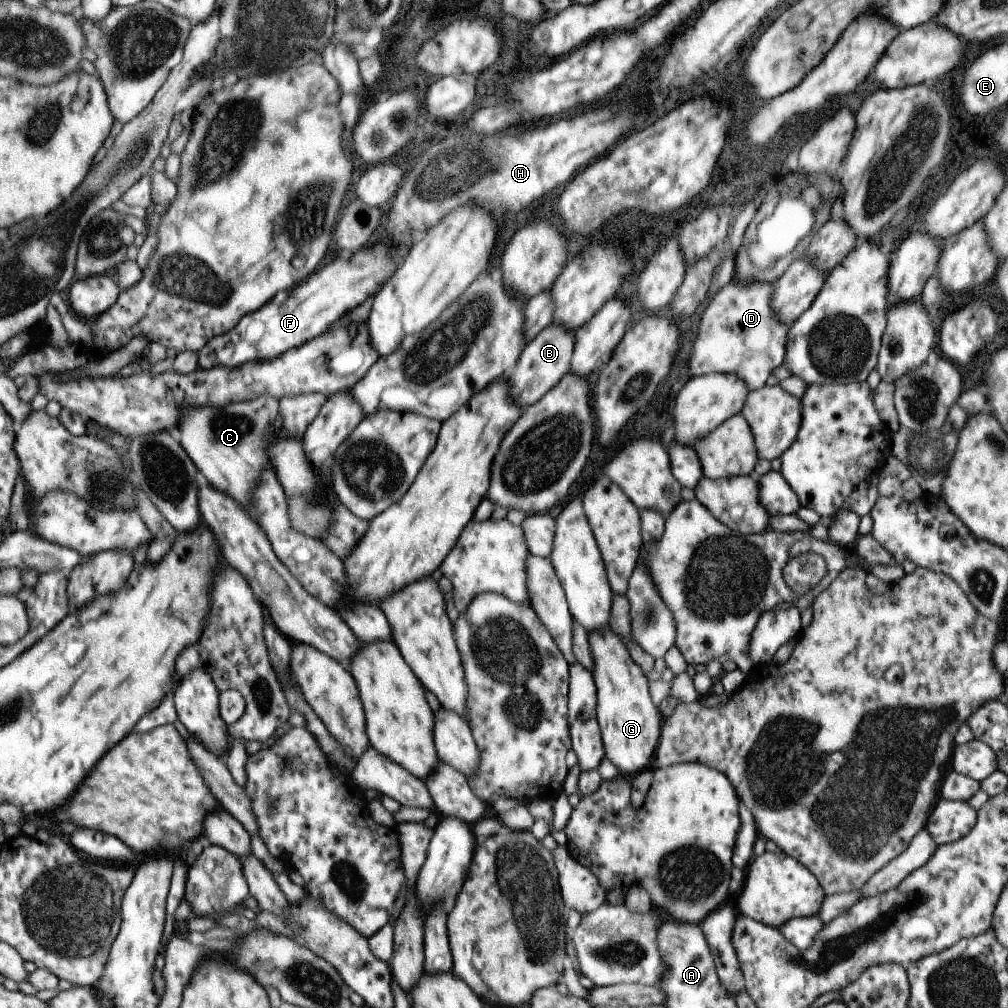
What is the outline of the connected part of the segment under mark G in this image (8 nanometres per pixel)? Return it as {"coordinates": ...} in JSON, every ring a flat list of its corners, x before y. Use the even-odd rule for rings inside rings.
{"coordinates":[[608,626,604,629,589,631,587,635,589,652,592,658,591,676,596,690,595,712,600,728,604,756,618,770,619,776,631,778,643,769,652,768,654,750,656,749,663,719,651,702,648,693,648,679,644,672,633,662,622,638]]}

